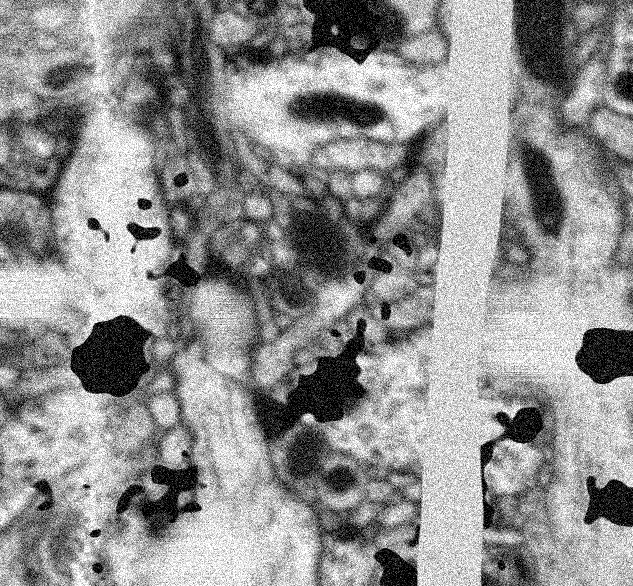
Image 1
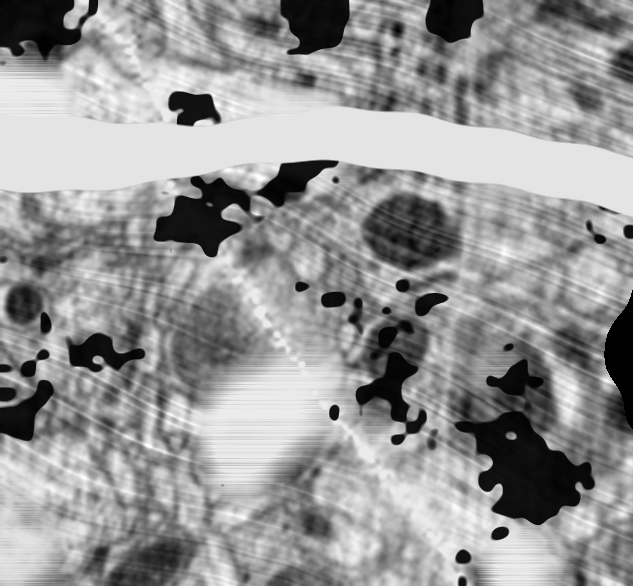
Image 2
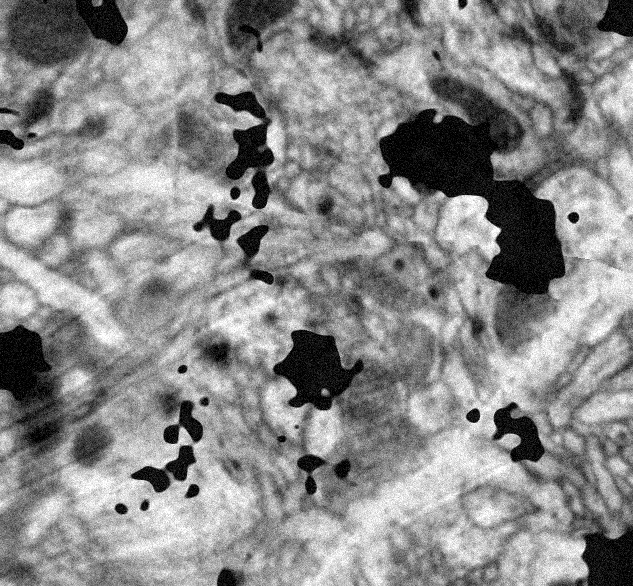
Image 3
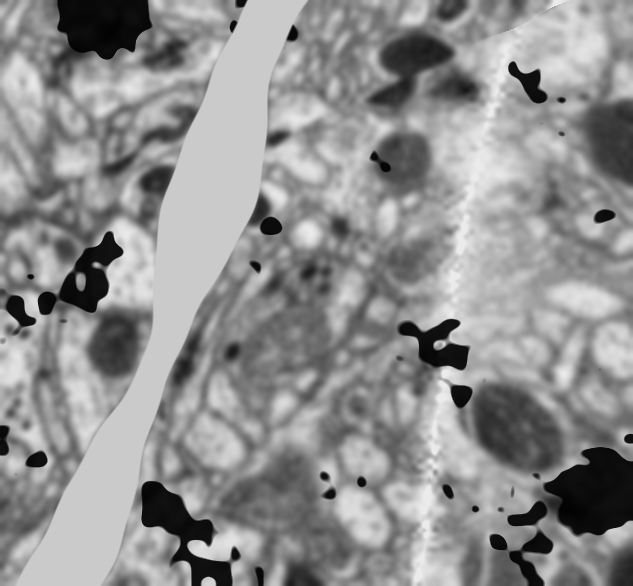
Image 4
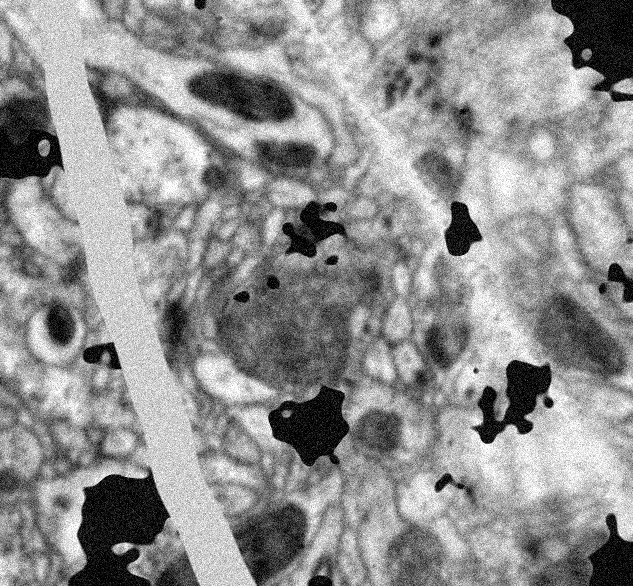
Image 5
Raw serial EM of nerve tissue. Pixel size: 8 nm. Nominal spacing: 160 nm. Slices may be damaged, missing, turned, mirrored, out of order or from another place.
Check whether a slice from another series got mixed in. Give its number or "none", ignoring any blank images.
1

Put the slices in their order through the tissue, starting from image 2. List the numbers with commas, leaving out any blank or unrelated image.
2, 5, 3, 4

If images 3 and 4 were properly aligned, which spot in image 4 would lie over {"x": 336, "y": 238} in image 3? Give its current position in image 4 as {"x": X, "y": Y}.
{"x": 365, "y": 314}

